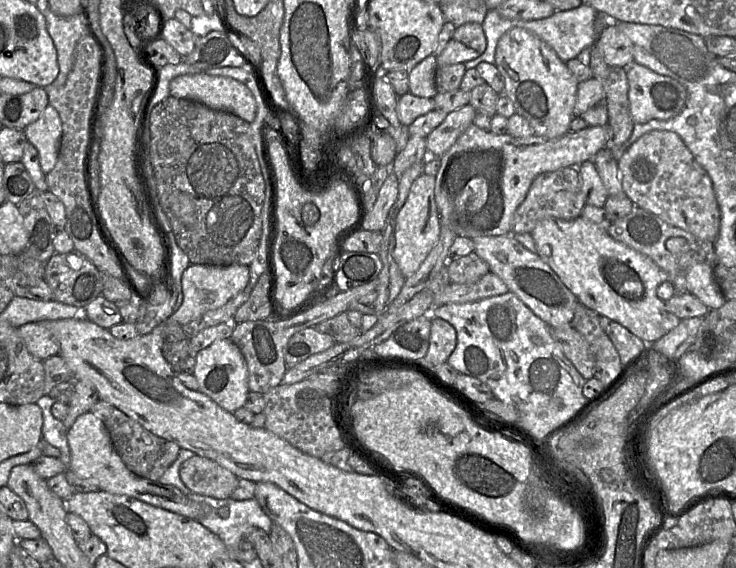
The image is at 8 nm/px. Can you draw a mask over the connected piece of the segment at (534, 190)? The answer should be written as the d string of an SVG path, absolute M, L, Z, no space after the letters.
M576 166L542 173L532 181L524 201L516 209L511 232L530 234L541 220L547 218L573 220L581 216L585 204L580 174Z

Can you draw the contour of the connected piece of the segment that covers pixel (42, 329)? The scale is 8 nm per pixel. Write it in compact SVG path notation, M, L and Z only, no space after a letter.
M29 322L18 328L18 334L29 353L44 361L59 354L59 343L42 322Z

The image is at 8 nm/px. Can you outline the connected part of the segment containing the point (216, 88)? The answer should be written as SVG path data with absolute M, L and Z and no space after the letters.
M204 72L175 77L169 85L170 95L198 101L207 107L237 115L248 123L256 117L256 101L251 91L243 83L225 76L214 76Z

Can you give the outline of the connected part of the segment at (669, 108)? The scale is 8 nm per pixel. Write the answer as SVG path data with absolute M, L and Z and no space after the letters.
M634 61L623 68L628 79L629 111L634 124L643 124L654 119L668 120L684 109L687 91L681 83Z

